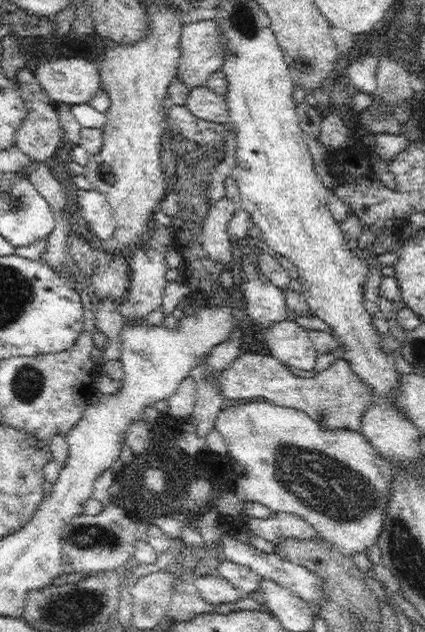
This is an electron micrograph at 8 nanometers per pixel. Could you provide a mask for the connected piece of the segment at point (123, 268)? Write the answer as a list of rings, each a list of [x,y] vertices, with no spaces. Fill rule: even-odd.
[[[121,255],[112,258],[110,267],[104,269],[98,266],[93,278],[87,283],[88,288],[93,288],[97,295],[105,298],[106,296],[114,296],[118,302],[123,299],[127,288],[127,264]]]

